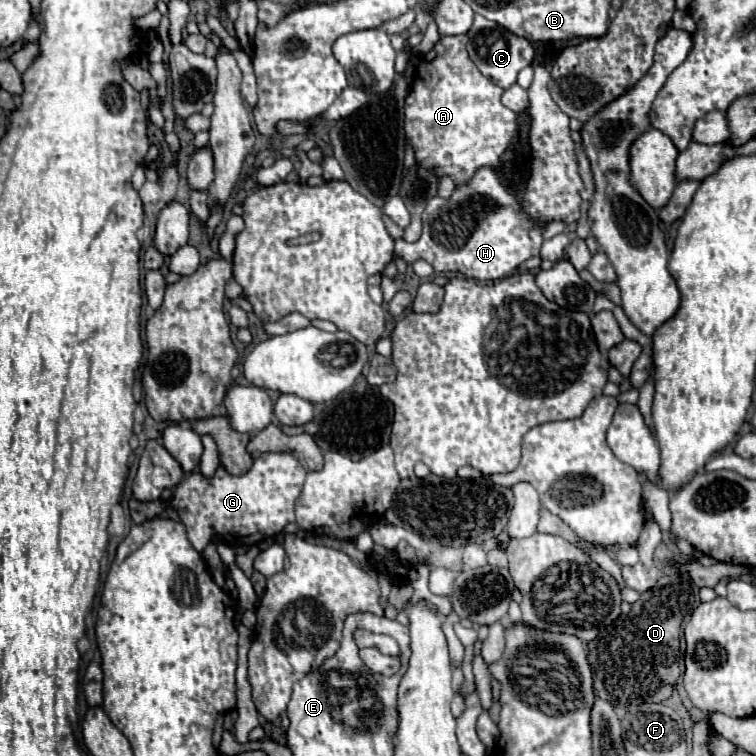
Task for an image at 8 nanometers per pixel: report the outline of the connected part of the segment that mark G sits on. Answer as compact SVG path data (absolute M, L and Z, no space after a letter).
M261 453L253 467L241 475L229 475L223 465L217 467L213 477L205 477L199 471L189 473L175 489L171 507L179 513L181 523L187 529L189 543L195 551L203 551L213 541L223 541L233 549L247 543L259 543L267 537L275 537L287 523L295 523L295 505L301 497L307 471L289 453Z

